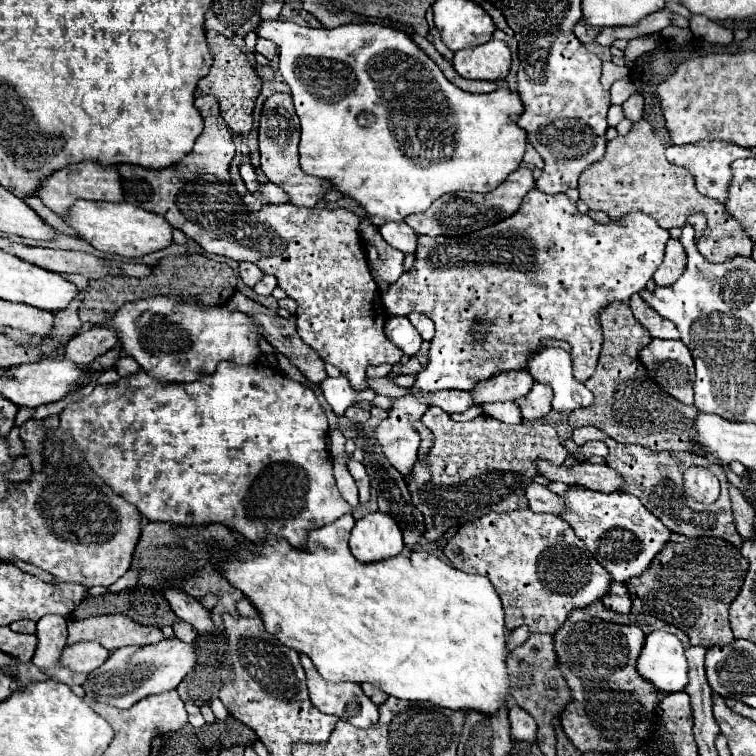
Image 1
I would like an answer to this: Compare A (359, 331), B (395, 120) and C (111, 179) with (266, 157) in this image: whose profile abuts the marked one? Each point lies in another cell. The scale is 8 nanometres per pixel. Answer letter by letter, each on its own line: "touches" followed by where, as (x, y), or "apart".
A: touches (300, 206)
B: touches (298, 146)
C: apart

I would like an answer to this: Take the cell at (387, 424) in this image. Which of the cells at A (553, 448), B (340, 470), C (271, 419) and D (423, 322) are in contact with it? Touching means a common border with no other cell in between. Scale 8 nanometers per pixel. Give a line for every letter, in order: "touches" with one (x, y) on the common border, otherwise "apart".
A: touches (411, 468)
B: apart
C: apart
D: touches (429, 317)

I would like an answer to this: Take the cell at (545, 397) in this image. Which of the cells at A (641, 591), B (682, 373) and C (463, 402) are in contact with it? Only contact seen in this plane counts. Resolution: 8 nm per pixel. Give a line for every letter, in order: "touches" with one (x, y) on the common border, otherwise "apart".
A: apart
B: apart
C: apart

